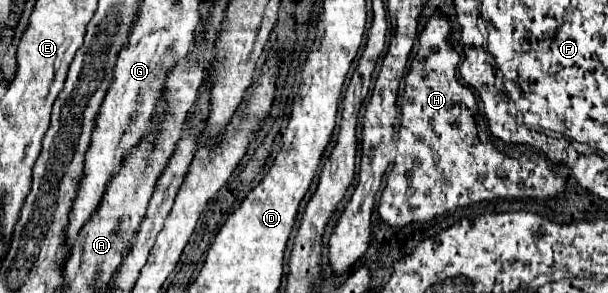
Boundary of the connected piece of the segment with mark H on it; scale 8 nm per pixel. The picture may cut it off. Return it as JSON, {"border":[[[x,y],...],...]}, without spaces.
{"border":[[[432,16],[426,22],[426,28],[420,32],[420,48],[416,58],[412,60],[410,72],[406,76],[404,96],[402,96],[402,126],[400,126],[400,146],[398,156],[392,166],[392,172],[386,174],[386,188],[380,200],[380,218],[388,226],[404,228],[410,222],[428,222],[434,216],[446,214],[460,206],[468,206],[474,202],[490,200],[490,198],[554,198],[564,190],[564,180],[556,176],[544,154],[528,152],[520,158],[510,158],[506,152],[486,150],[476,134],[478,106],[466,106],[466,102],[474,102],[474,94],[466,88],[458,76],[458,60],[460,56],[448,44],[450,20],[446,16]]]}

